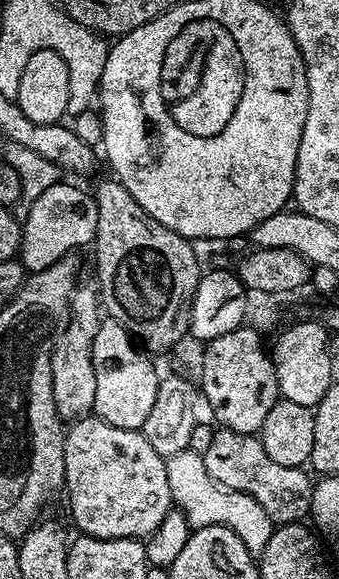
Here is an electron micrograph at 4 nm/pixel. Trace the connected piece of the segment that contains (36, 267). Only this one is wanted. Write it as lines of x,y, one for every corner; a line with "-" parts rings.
58,183
46,188
21,221
23,238
18,256
28,274
40,273
64,260
78,245
90,246
97,235
97,203
90,192

